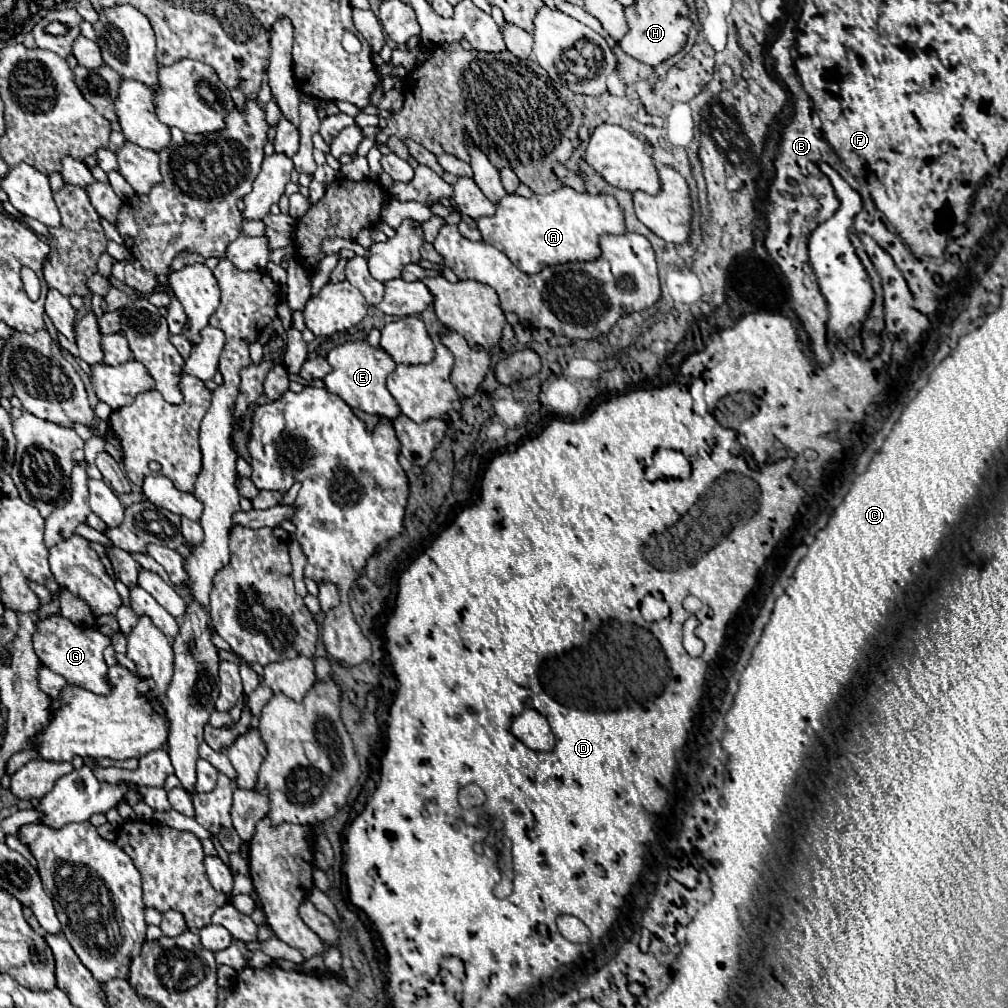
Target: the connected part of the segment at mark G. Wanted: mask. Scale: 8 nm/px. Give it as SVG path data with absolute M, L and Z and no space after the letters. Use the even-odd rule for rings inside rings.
M47 617L45 621L37 623L37 631L33 635L33 649L47 669L63 675L67 683L83 687L95 695L107 695L111 691L111 687L105 681L107 663L103 659L103 649L109 643L111 639L101 635L97 629L73 625L69 619L63 617Z

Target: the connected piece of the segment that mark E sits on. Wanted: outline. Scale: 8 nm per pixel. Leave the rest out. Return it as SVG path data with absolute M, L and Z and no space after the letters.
M365 339L359 341L347 341L335 349L329 351L327 363L331 365L331 373L323 379L329 393L339 395L345 399L353 409L361 409L365 413L373 415L385 415L389 419L395 419L399 415L399 405L393 399L393 395L385 387L387 375L395 369L395 361L383 351L371 347Z

